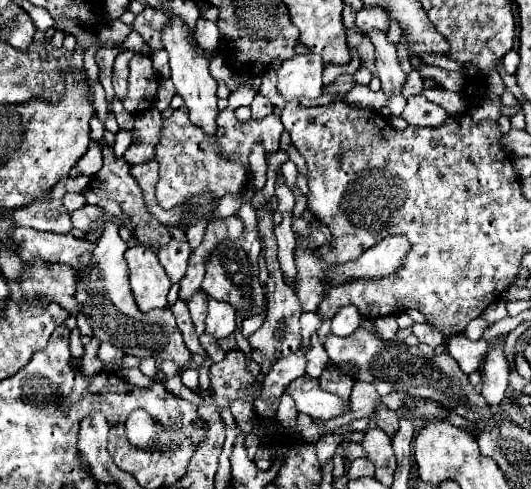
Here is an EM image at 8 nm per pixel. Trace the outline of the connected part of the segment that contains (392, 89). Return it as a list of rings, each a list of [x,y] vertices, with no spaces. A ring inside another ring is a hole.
[[[370,30],[368,36],[376,48],[376,68],[378,68],[381,90],[384,90],[386,96],[398,94],[402,82],[406,80],[406,74],[398,64],[396,46],[388,40],[388,34],[382,30]]]

